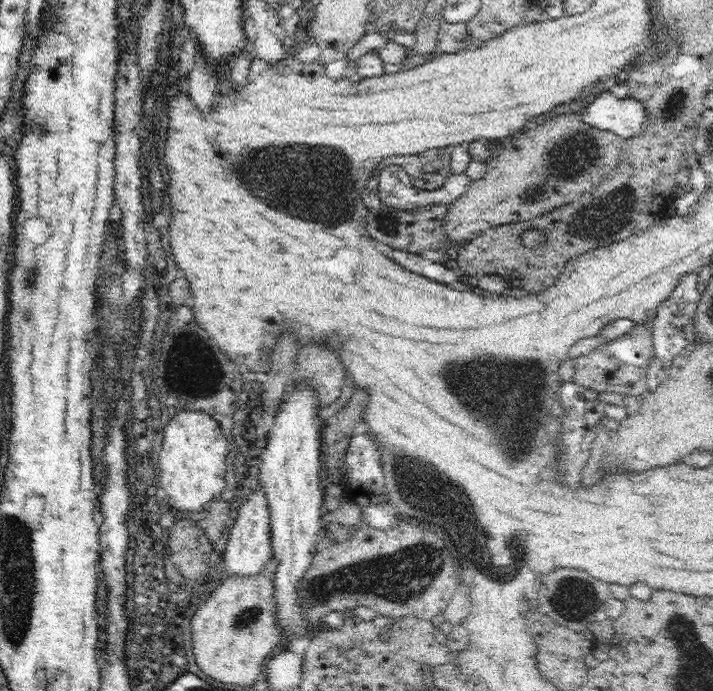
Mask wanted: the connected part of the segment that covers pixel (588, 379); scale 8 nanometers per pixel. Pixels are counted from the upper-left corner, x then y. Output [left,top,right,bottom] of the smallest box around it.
[573,324,655,394]

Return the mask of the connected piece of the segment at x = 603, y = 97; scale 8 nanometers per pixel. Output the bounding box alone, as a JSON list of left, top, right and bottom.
[580,92,648,139]

